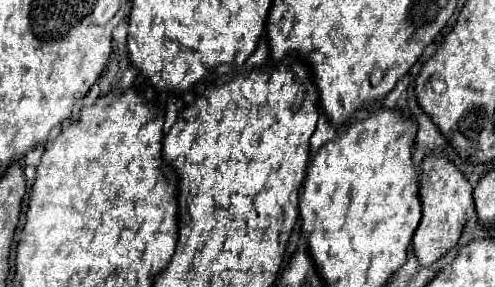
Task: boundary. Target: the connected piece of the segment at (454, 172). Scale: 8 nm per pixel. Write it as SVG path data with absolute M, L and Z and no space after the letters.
M432 150L424 156L420 166L420 200L422 200L422 220L414 232L412 250L418 256L422 266L434 264L446 250L454 248L462 228L474 214L474 200L472 200L472 186L466 176L448 160L442 150Z

